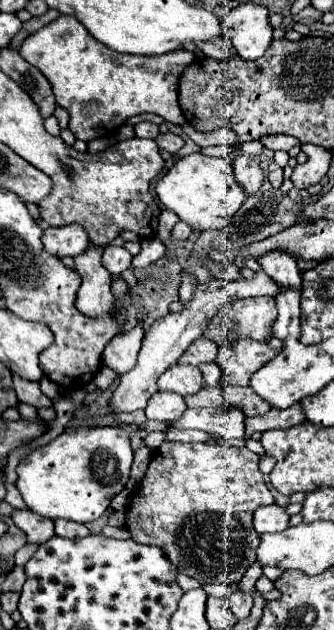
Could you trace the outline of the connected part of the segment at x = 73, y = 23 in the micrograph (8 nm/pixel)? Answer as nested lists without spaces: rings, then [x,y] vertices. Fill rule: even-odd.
[[[59,16],[57,20],[49,22],[35,34],[31,34],[19,48],[19,54],[35,68],[41,70],[41,74],[51,82],[53,94],[59,106],[63,106],[69,112],[69,130],[79,140],[95,140],[101,136],[109,136],[113,130],[117,130],[127,118],[143,112],[159,114],[171,124],[185,124],[183,112],[177,102],[177,82],[183,70],[189,66],[191,60],[195,60],[193,52],[187,50],[173,50],[163,56],[127,56],[113,52],[111,48],[103,46],[95,38],[89,36],[89,32],[83,28],[83,24],[77,18],[71,16]]]

